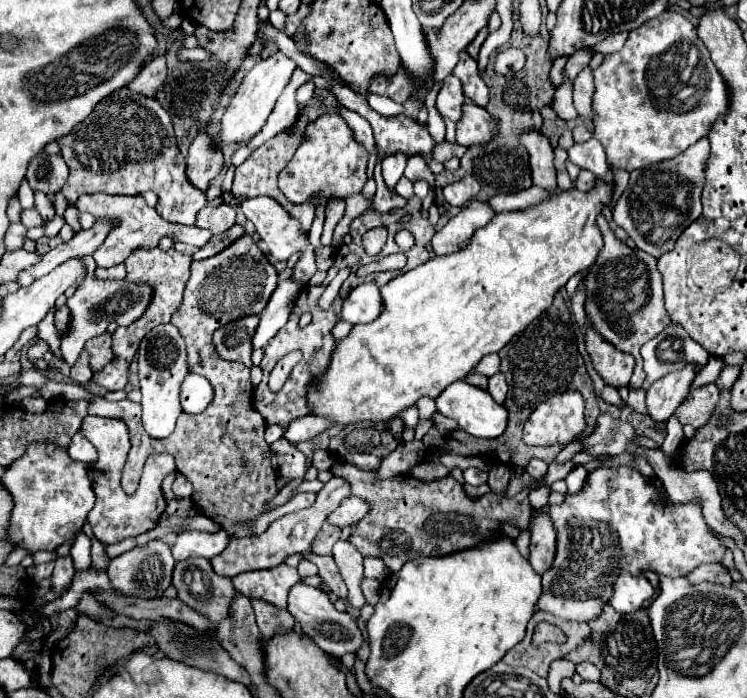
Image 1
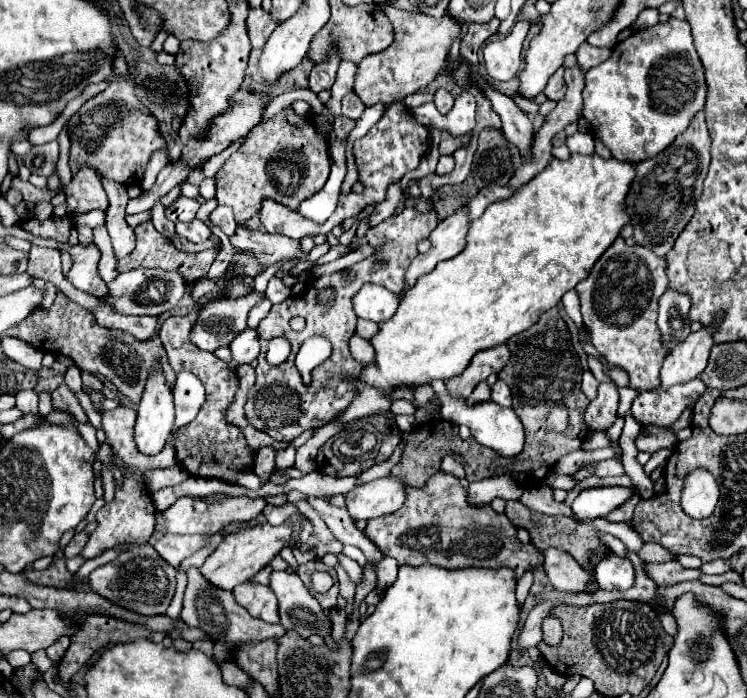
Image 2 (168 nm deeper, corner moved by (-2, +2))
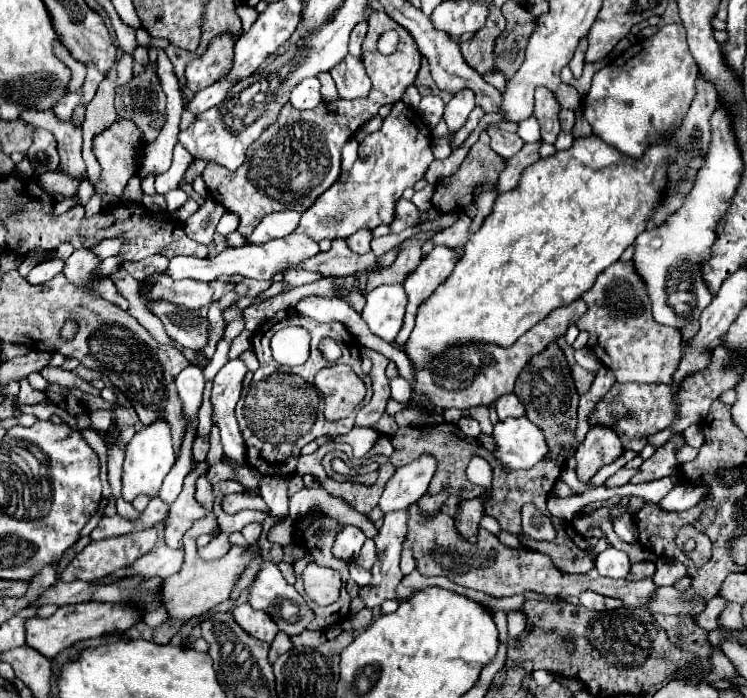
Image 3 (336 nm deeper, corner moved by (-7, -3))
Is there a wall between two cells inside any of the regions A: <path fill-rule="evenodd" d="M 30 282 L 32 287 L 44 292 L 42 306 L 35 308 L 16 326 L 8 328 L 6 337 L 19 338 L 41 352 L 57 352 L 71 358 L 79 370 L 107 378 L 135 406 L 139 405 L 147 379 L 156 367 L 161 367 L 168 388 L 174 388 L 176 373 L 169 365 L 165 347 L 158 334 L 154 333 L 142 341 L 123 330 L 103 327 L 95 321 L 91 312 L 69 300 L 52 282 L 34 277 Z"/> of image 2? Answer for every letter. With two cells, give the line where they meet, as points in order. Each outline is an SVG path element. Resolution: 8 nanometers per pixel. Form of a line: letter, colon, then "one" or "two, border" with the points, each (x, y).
A: two, border (57, 289), (52, 304), (47, 309), (41, 307)

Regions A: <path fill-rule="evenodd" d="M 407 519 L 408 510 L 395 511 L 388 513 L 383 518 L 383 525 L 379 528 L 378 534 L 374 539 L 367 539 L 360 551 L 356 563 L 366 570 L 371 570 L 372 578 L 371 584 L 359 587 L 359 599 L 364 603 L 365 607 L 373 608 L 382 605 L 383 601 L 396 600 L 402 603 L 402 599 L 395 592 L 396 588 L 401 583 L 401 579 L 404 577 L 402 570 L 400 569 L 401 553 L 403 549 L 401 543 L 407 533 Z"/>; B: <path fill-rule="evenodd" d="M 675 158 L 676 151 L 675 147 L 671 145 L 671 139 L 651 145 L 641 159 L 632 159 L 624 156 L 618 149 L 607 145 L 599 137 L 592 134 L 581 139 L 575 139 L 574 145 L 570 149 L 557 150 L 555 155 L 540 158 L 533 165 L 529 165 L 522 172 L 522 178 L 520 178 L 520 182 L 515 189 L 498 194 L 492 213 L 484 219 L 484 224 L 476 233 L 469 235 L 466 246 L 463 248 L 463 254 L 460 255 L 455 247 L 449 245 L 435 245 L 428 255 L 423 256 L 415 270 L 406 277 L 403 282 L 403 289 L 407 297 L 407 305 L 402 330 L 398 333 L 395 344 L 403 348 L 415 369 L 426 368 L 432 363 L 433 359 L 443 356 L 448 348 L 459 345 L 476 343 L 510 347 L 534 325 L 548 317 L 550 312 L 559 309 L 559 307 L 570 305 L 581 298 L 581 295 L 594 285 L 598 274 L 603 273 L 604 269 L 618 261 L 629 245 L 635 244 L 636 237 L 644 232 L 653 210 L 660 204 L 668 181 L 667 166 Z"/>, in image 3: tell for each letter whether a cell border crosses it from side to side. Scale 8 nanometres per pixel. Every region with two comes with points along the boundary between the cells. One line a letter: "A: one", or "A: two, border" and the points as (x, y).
A: two, border (373, 540), (375, 560), (371, 570)
B: two, border (460, 255), (447, 277), (416, 309), (414, 326), (403, 346)

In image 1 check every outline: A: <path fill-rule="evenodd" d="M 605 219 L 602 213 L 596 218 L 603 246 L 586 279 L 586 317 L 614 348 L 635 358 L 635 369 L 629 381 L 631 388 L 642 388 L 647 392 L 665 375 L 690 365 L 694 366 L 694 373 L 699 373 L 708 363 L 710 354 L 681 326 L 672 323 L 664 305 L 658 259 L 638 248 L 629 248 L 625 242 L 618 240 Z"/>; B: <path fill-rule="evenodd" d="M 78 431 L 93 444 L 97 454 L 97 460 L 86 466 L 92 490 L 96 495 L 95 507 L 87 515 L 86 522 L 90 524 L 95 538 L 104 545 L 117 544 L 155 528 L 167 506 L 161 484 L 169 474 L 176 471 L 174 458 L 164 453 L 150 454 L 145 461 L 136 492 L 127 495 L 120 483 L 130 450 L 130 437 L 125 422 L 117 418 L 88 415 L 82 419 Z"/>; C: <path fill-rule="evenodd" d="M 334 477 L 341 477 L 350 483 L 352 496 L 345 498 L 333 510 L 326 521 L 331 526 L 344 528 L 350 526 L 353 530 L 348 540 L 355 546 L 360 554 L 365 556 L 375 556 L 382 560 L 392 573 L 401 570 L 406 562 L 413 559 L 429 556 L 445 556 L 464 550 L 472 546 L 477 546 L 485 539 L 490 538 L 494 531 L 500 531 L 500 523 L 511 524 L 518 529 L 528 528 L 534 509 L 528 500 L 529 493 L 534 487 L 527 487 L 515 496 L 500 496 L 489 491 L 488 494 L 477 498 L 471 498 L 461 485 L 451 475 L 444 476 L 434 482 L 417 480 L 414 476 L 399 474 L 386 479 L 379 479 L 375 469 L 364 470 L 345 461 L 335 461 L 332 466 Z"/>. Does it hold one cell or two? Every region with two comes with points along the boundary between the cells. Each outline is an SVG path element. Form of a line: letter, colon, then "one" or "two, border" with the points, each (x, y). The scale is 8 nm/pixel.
A: two, border (671, 324), (649, 339), (639, 349), (645, 374), (641, 387)
B: one
C: two, border (352, 495), (357, 495), (364, 499), (368, 503), (368, 510), (359, 521), (350, 526)

